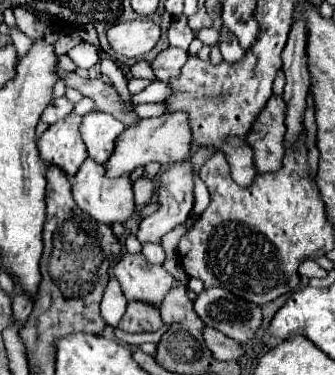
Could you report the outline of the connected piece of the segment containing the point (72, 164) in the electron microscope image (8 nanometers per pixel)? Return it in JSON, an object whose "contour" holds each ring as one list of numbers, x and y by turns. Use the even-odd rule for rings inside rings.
{"contour":[[69,113,61,123,53,123,39,139,39,155,45,163,59,165,69,177,73,177,87,159,85,143,81,139,81,115]]}

